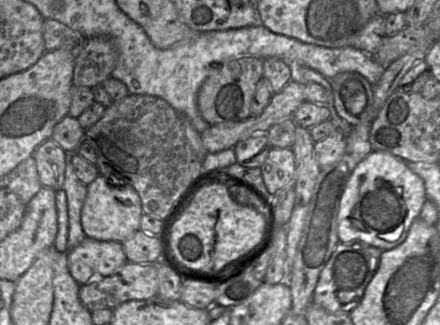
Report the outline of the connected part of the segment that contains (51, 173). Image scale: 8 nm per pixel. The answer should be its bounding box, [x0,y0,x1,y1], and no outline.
[33,139,67,191]

